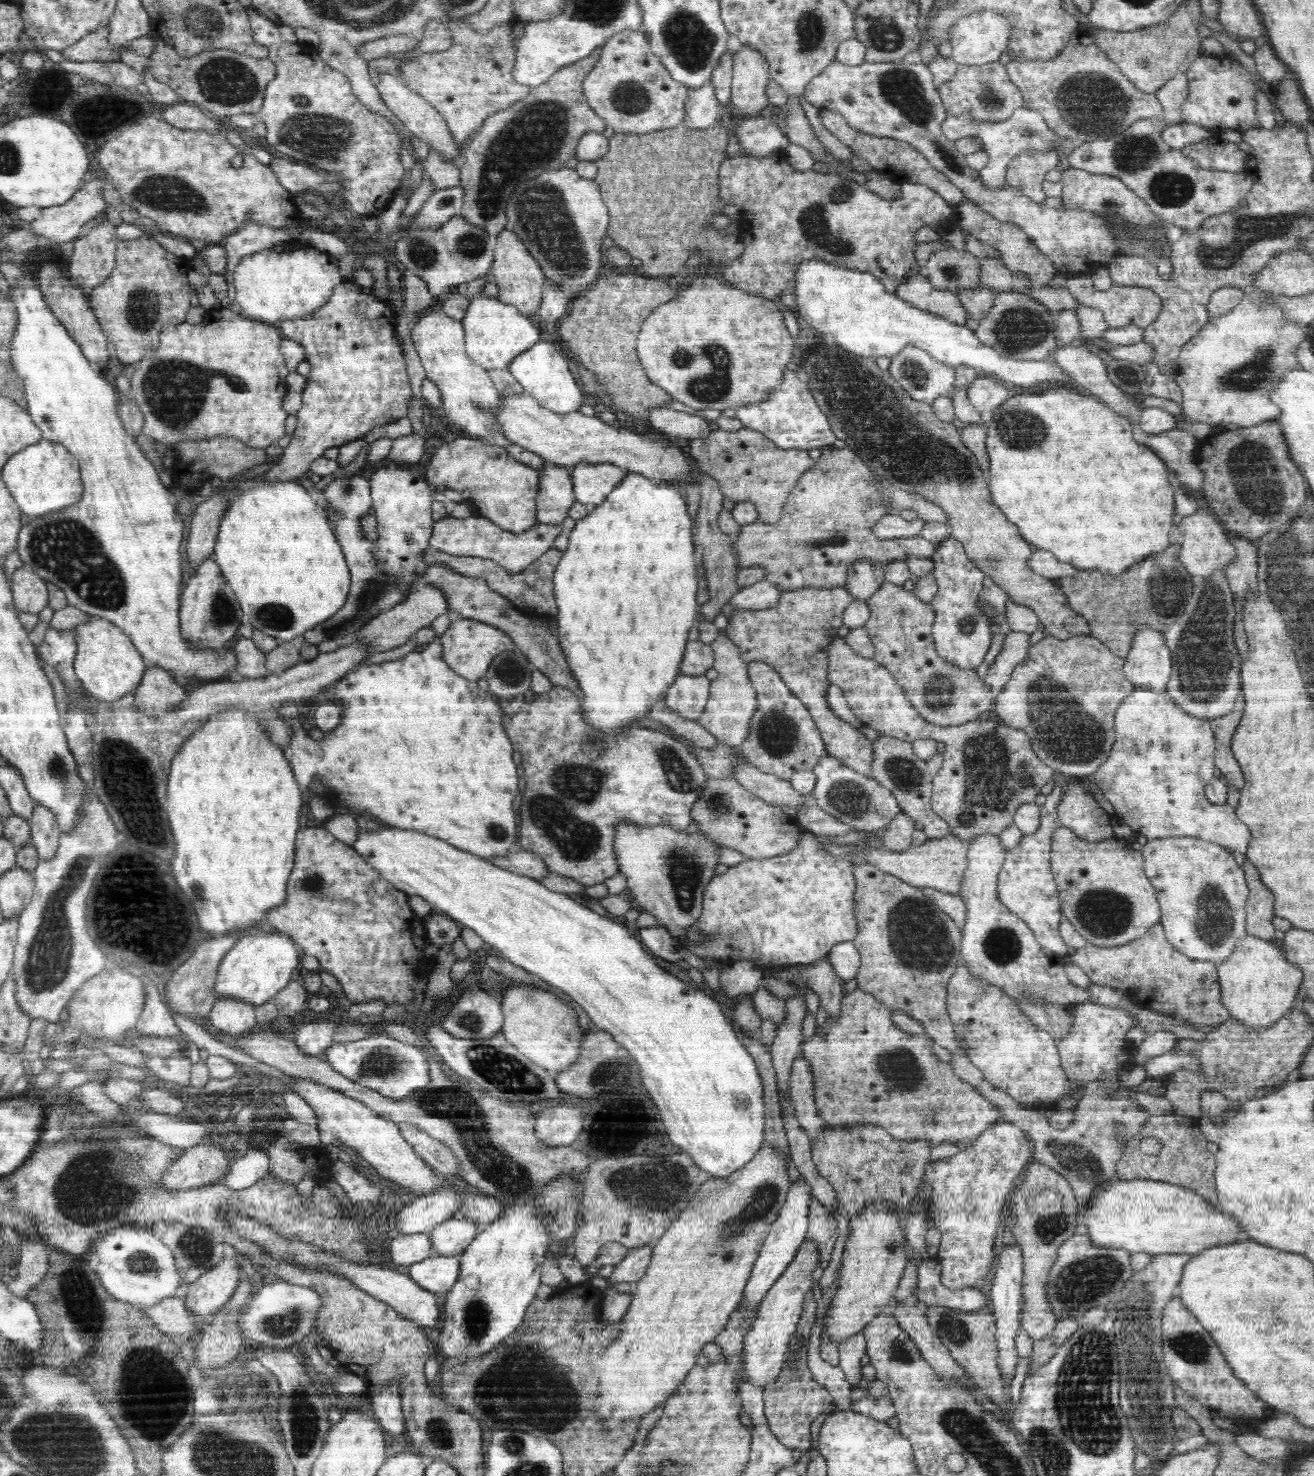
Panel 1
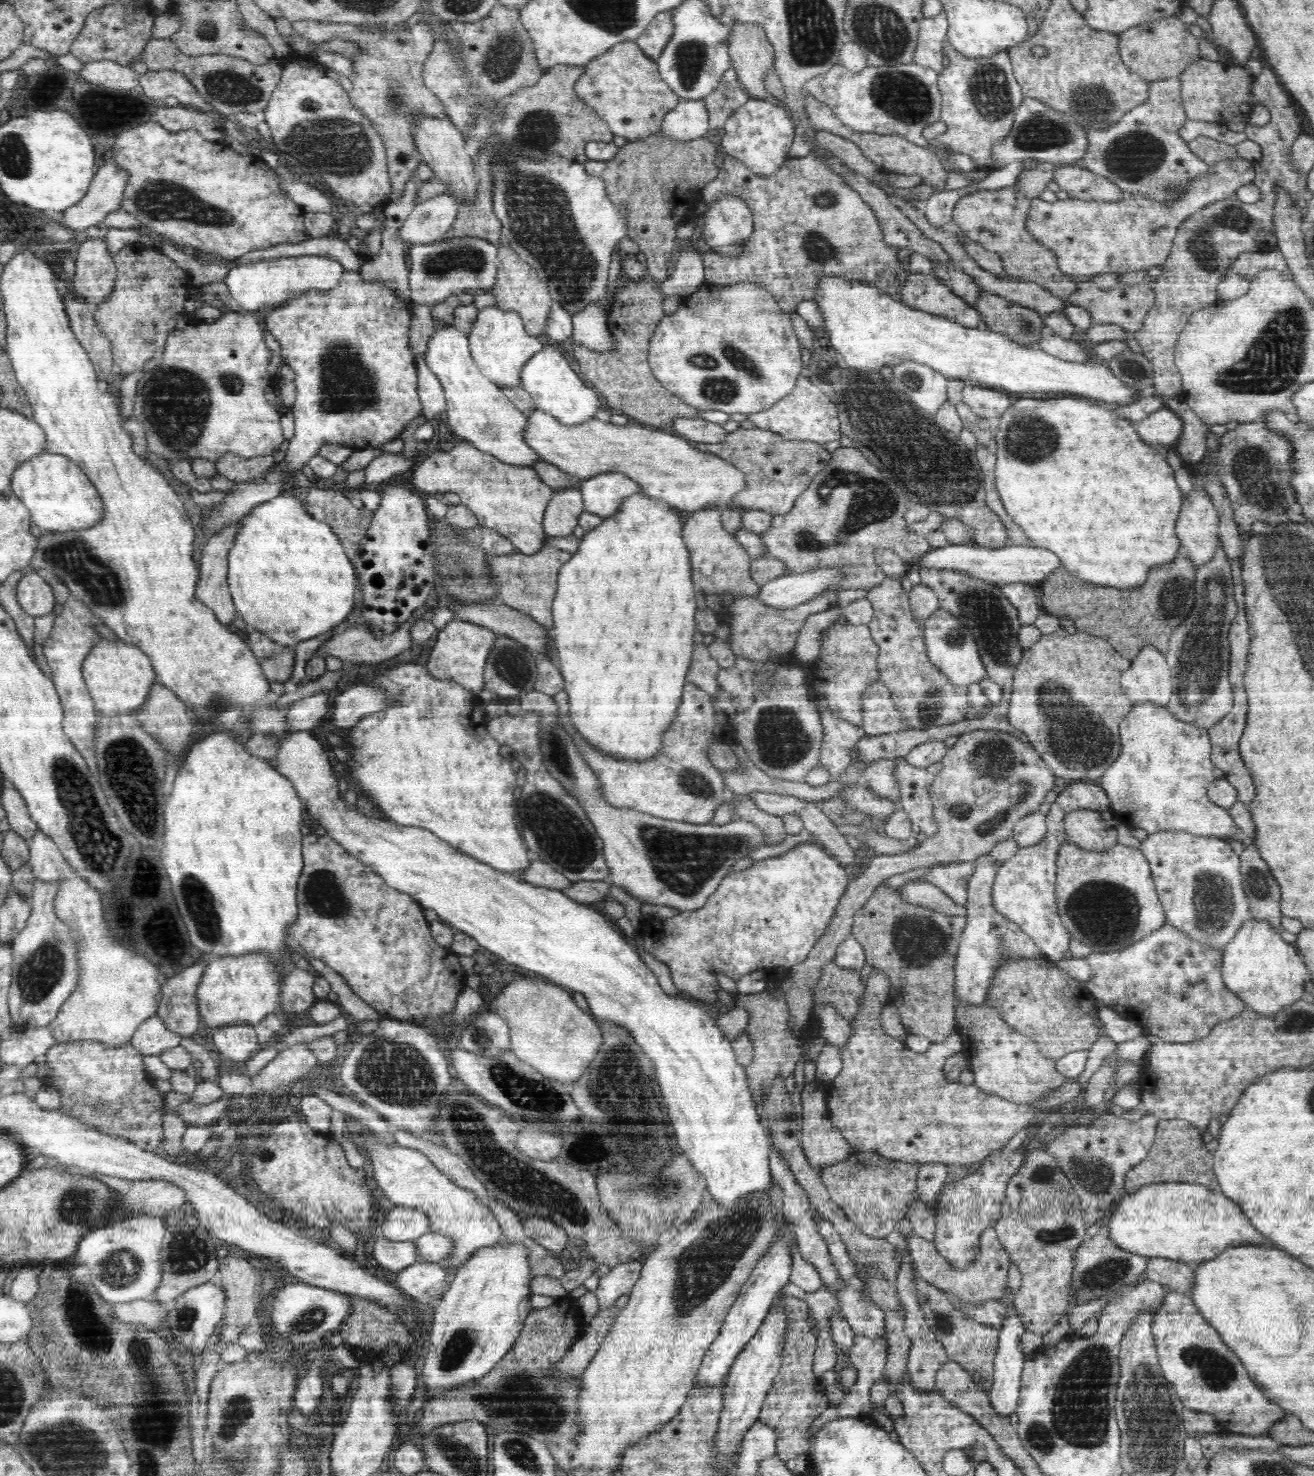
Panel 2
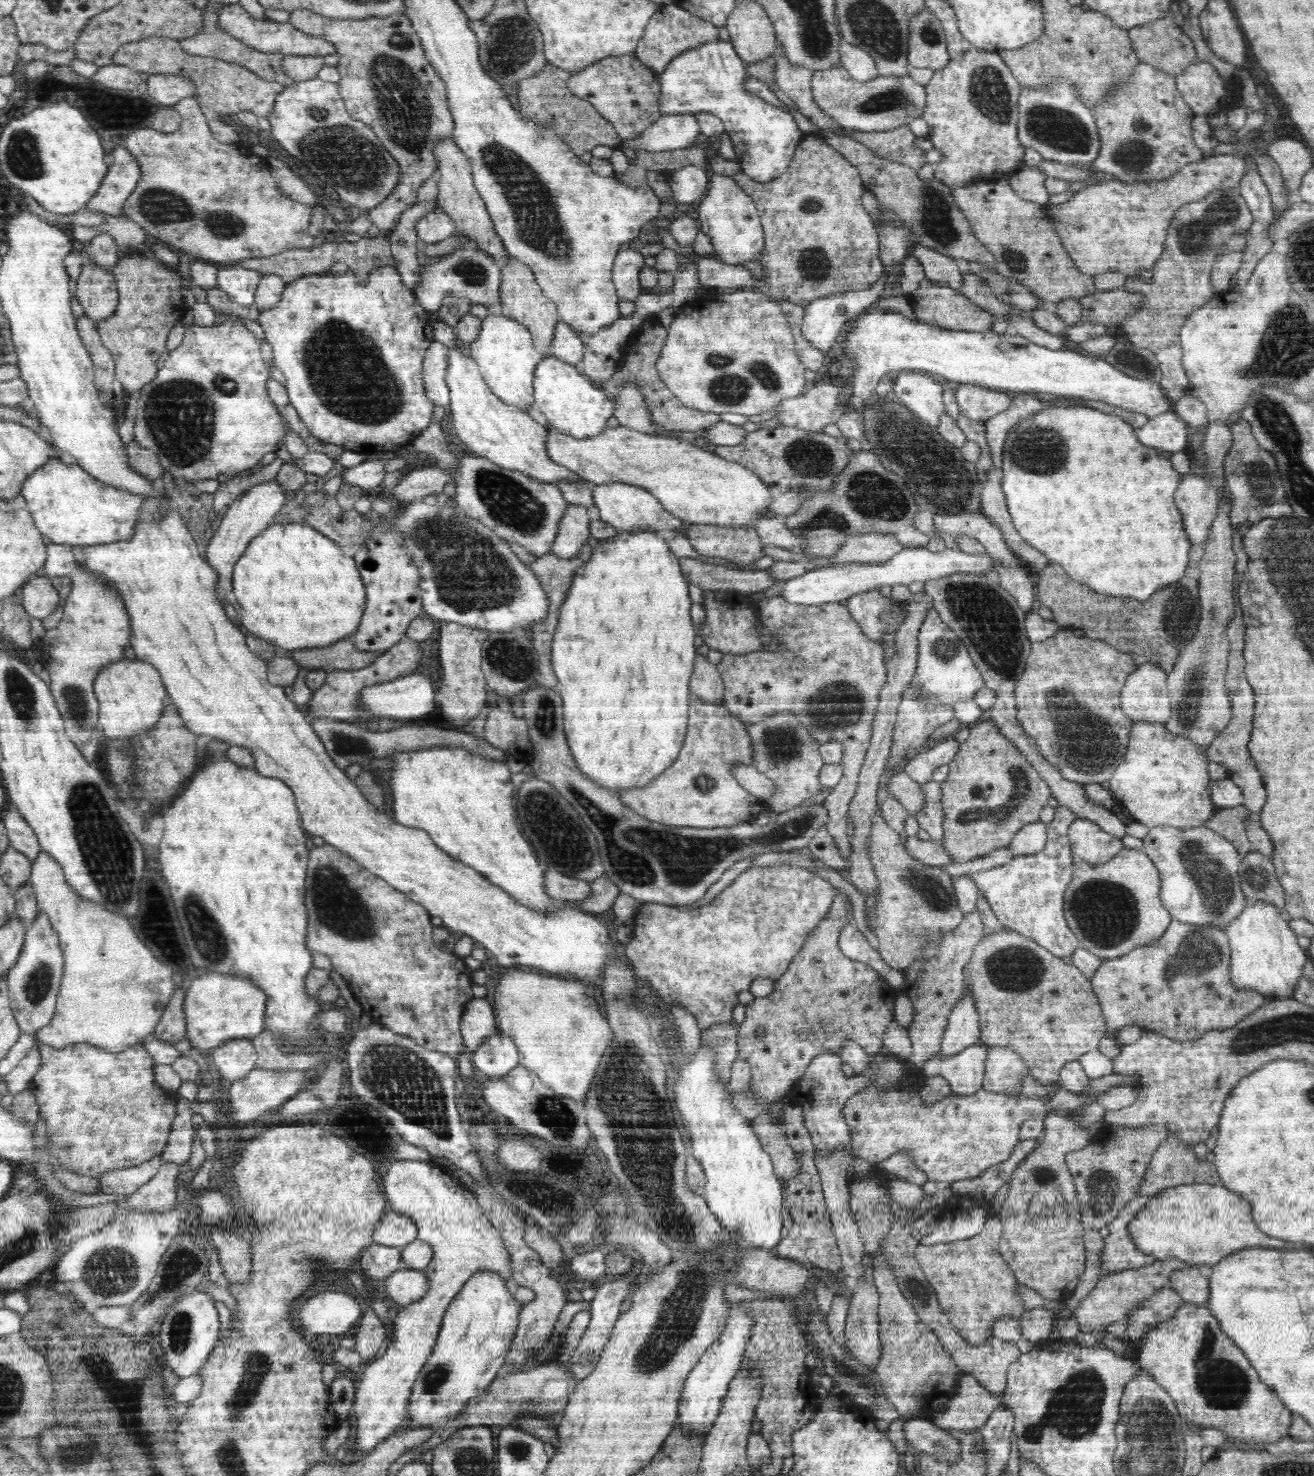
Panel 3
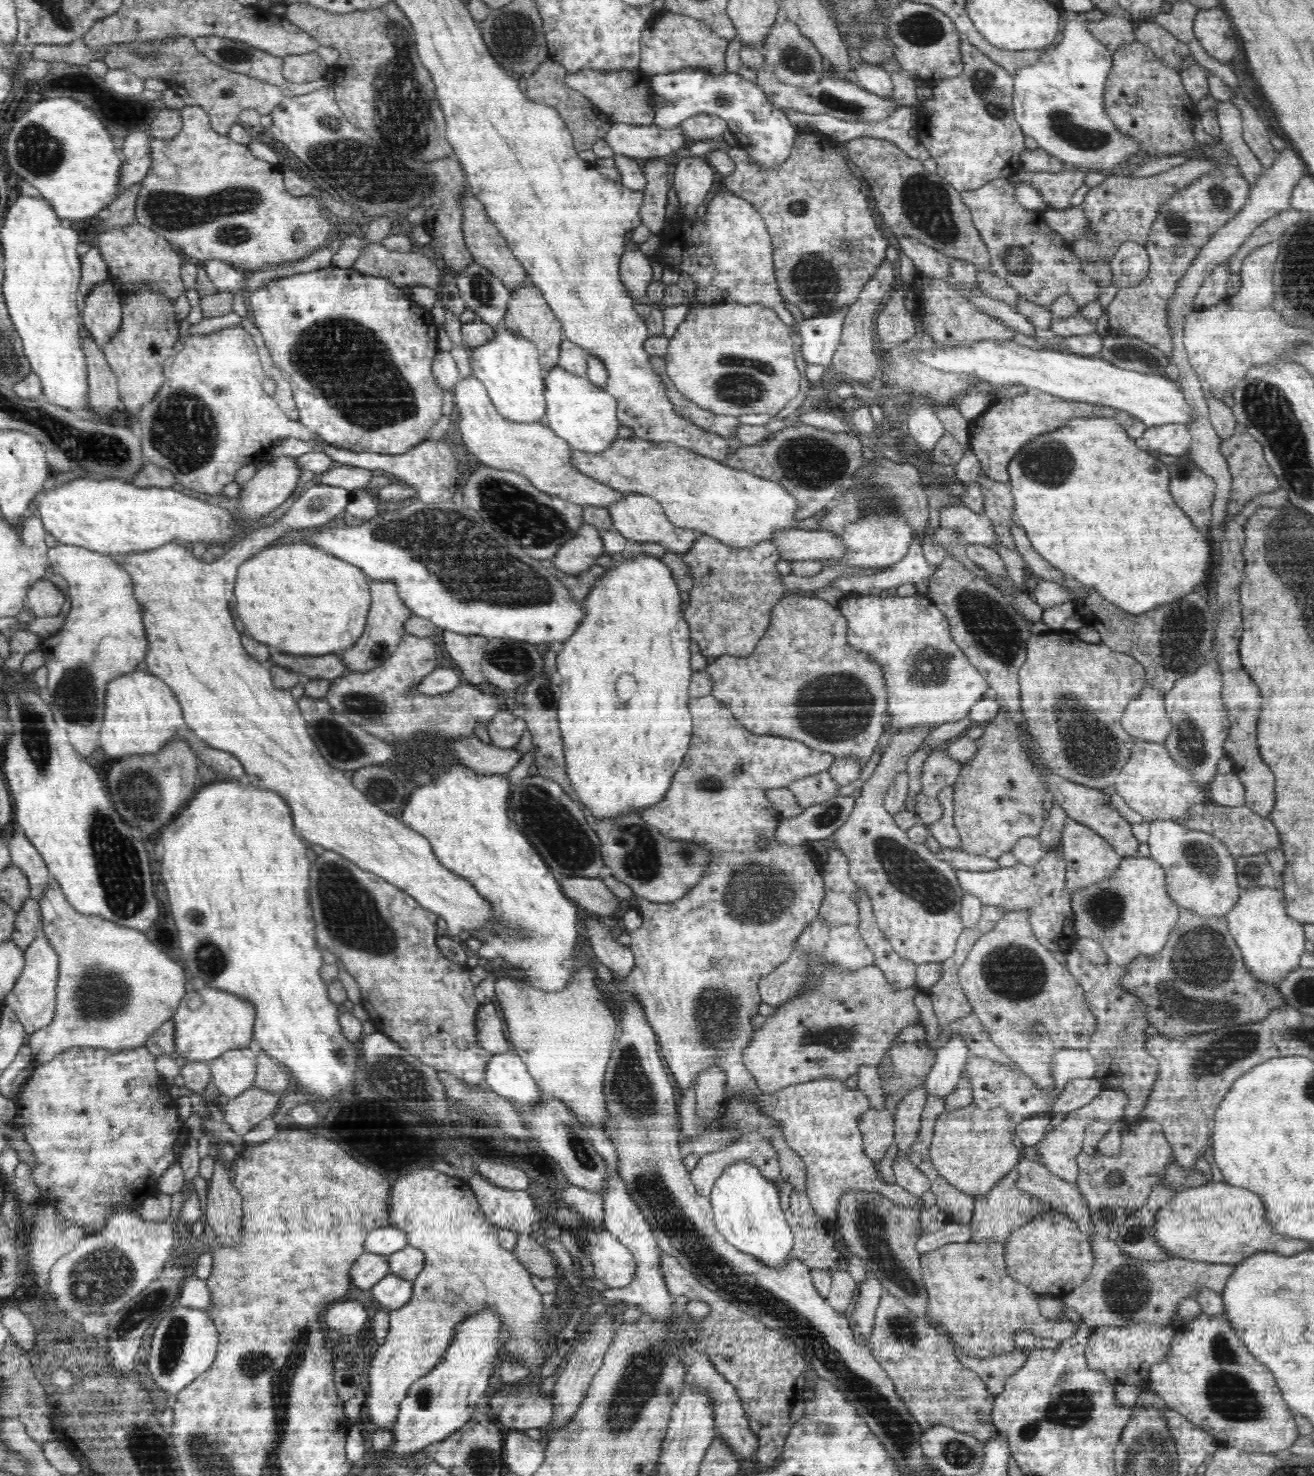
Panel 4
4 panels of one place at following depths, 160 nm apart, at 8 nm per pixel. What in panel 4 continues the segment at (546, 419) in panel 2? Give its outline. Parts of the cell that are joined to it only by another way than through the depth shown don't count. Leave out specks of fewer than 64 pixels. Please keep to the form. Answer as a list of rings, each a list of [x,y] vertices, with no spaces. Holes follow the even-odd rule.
[[[636,435],[632,438],[616,437],[602,453],[592,454],[574,450],[571,462],[582,474],[607,484],[623,495],[640,494],[659,502],[670,522],[681,529],[692,529],[698,534],[714,537],[737,549],[746,549],[757,542],[771,541],[784,529],[797,529],[798,518],[795,518],[795,510],[799,508],[799,502],[786,488],[744,470],[730,468],[724,463],[678,445],[648,442]]]

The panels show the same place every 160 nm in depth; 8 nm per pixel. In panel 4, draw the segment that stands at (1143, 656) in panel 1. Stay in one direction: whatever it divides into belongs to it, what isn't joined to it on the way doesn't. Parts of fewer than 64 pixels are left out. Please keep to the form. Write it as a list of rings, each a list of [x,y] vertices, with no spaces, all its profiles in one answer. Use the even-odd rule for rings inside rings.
[[[1146,685],[1139,696],[1128,703],[1121,725],[1134,741],[1164,743],[1173,729],[1173,722],[1164,706],[1165,694]]]

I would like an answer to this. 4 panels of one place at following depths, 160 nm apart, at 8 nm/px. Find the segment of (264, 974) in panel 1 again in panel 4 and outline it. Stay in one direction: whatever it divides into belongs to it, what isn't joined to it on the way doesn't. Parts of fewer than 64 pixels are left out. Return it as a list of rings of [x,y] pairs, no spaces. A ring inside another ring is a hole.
[[[208,986],[187,992],[172,1018],[176,1027],[175,1051],[187,1061],[210,1062],[229,1050],[251,1048],[254,1043],[252,1032],[255,1018],[256,1009],[242,997]]]

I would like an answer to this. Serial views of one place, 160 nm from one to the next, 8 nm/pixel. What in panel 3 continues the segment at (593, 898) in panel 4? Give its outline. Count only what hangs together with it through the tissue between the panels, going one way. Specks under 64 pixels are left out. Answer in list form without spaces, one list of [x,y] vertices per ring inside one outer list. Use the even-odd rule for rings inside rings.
[[[547,868],[545,874],[546,877],[543,881],[546,882],[546,890],[548,895],[554,898],[556,902],[576,904],[592,896],[592,890],[590,890],[589,883],[586,881],[573,879]]]

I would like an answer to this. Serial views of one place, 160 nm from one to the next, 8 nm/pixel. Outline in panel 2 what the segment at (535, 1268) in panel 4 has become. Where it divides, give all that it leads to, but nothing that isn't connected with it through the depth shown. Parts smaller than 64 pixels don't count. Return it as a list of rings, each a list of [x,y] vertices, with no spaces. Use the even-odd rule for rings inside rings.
[[[532,1216],[523,1220],[527,1235],[542,1248],[558,1254],[569,1242],[570,1235],[560,1225],[548,1220],[548,1217]]]

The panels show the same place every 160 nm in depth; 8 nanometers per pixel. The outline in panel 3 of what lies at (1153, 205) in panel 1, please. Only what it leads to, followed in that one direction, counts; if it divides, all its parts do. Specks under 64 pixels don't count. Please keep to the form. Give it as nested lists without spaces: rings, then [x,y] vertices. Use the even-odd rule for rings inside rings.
[[[1139,62],[1136,70],[1120,86],[1114,86],[1093,109],[1095,123],[1103,149],[1089,166],[1093,170],[1116,176],[1120,182],[1134,183],[1164,180],[1176,174],[1182,166],[1202,160],[1203,153],[1193,141],[1192,120],[1195,114],[1177,89],[1175,77],[1162,70]]]

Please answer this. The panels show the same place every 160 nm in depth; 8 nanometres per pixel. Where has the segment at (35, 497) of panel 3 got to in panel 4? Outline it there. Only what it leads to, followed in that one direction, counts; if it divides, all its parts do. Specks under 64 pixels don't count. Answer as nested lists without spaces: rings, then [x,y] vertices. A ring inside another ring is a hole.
[[[73,479],[58,486],[50,482],[36,494],[36,507],[44,528],[58,542],[114,556],[158,549],[172,540],[226,544],[238,536],[242,539],[240,524],[224,508],[208,506],[173,488],[139,488],[116,479]]]

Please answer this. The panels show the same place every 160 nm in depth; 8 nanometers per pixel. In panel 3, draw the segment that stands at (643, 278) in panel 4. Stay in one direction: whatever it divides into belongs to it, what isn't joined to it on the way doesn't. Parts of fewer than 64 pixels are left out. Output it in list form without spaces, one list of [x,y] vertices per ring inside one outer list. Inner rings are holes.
[[[633,249],[619,251],[616,254],[611,282],[621,300],[634,301],[640,293],[645,292],[639,283],[639,272],[646,265],[645,259],[638,250]]]

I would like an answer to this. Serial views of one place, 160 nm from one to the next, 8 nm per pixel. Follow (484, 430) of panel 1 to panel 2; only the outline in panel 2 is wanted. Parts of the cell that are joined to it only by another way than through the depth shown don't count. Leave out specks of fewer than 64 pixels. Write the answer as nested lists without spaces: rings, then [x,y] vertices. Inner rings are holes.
[[[438,324],[429,338],[425,356],[428,369],[444,388],[448,423],[454,433],[509,465],[532,467],[536,461],[544,461],[524,440],[523,433],[528,428],[526,414],[516,409],[500,387],[483,376],[472,359],[467,336],[456,324]]]

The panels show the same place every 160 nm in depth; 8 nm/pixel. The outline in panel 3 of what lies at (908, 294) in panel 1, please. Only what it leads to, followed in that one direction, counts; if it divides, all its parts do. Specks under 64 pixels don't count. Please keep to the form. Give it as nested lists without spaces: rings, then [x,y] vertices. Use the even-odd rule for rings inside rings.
[[[928,277],[920,282],[920,286],[908,296],[908,299],[916,320],[928,323],[928,325],[936,325],[936,328],[986,333],[991,330],[991,324],[996,320],[994,314],[976,306],[960,291],[948,287],[946,284],[936,283]]]

